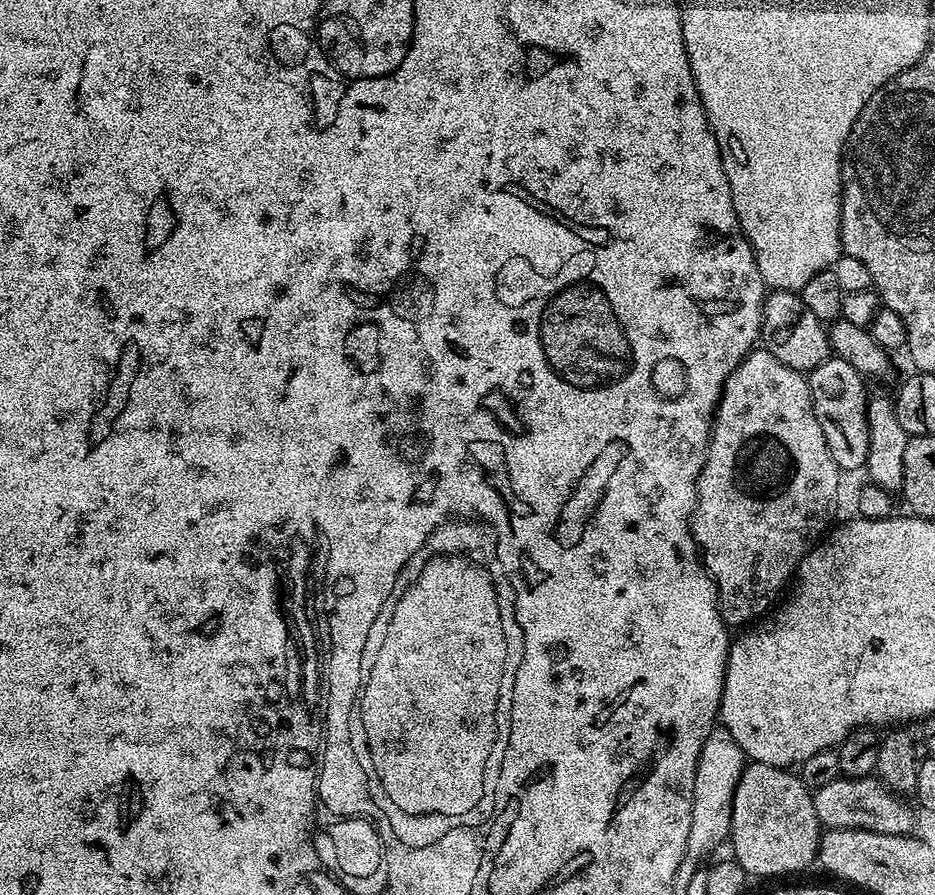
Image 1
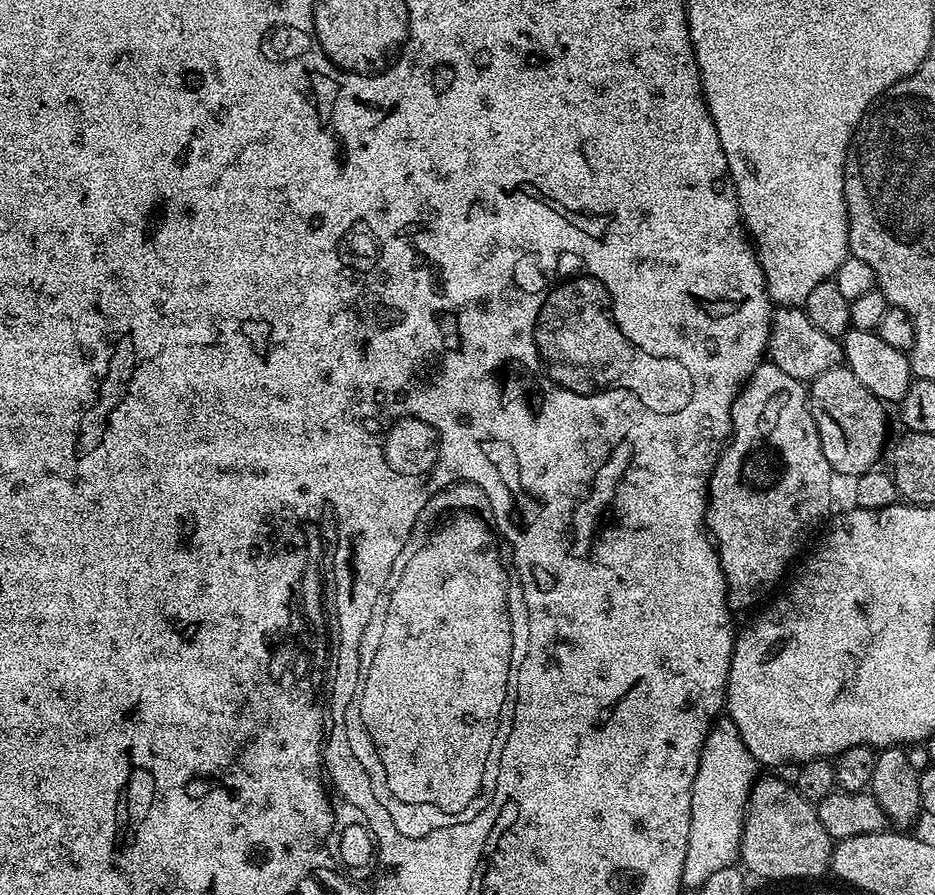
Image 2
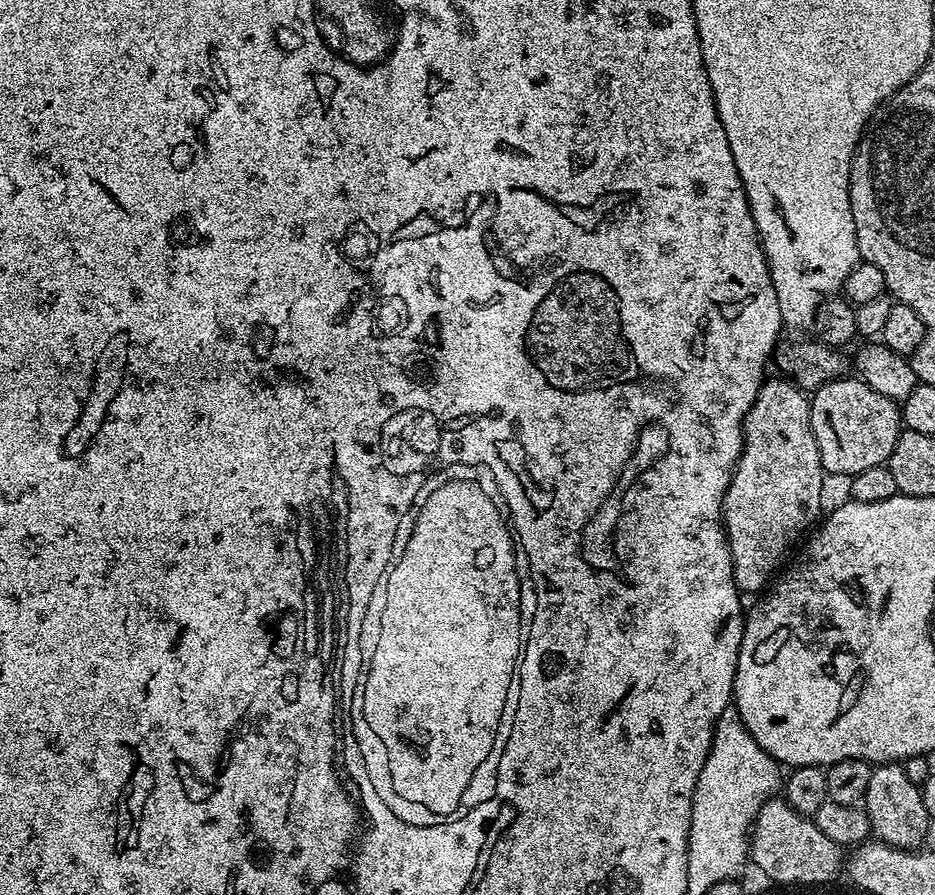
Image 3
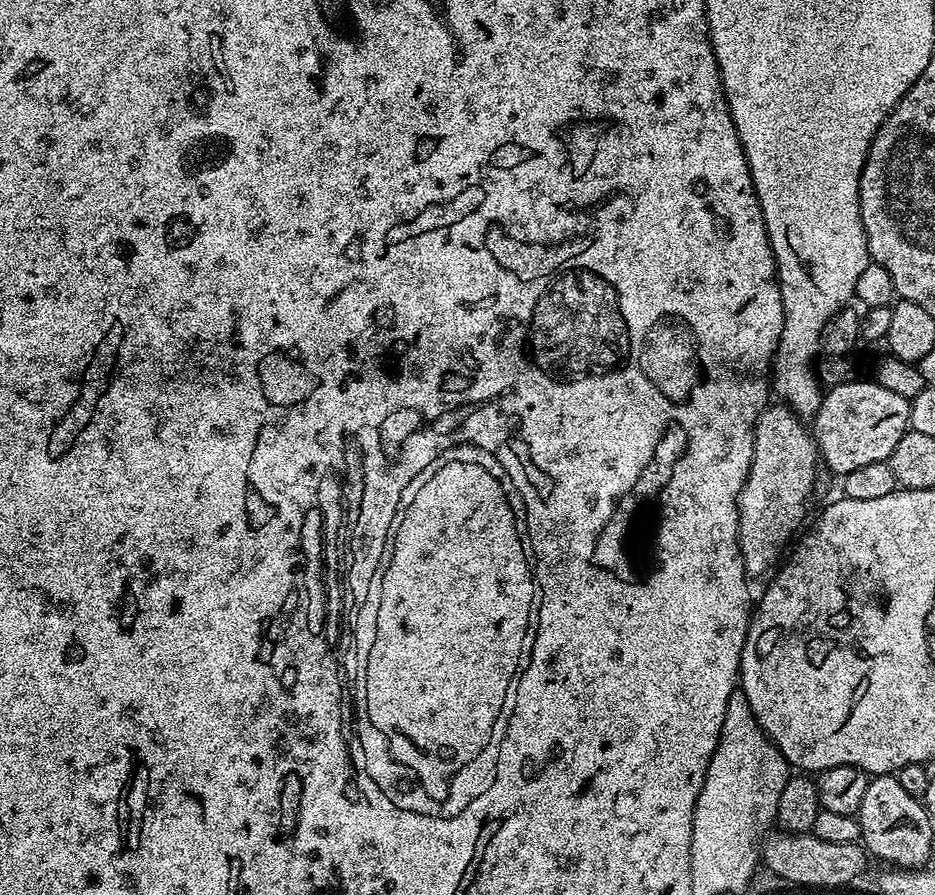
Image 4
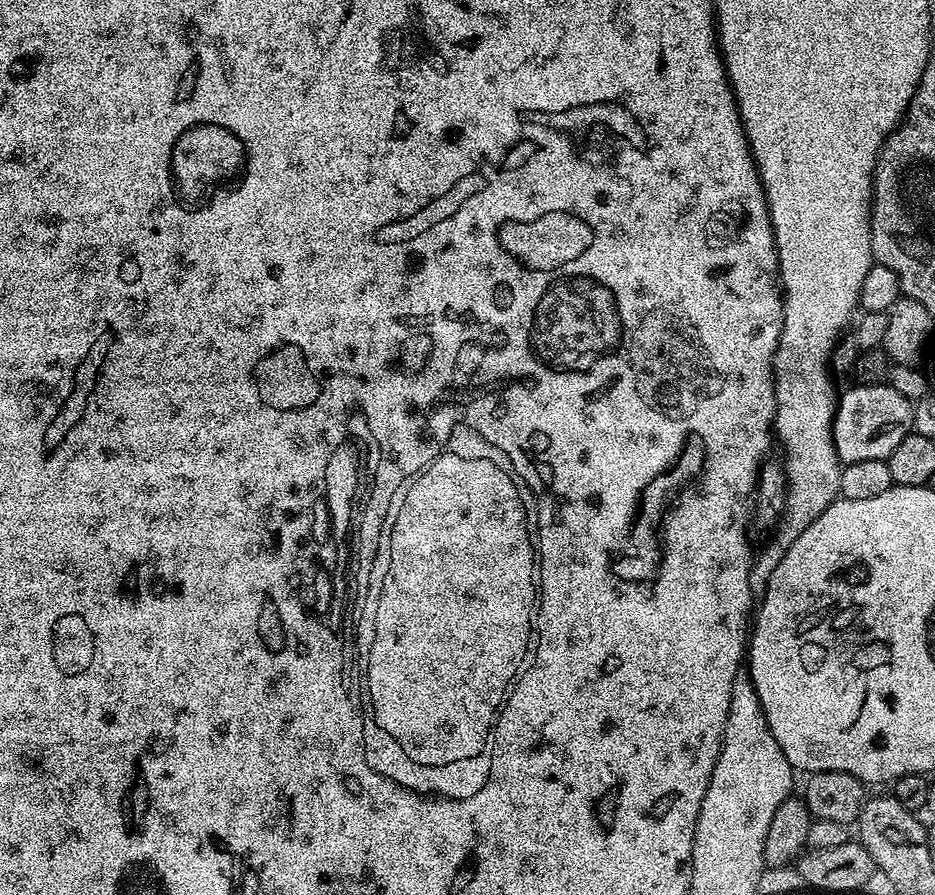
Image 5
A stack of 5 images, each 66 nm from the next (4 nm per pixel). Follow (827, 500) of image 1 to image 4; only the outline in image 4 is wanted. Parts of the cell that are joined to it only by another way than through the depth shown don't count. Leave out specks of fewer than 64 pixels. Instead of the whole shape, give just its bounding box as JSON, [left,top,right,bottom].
[738,402,814,578]

